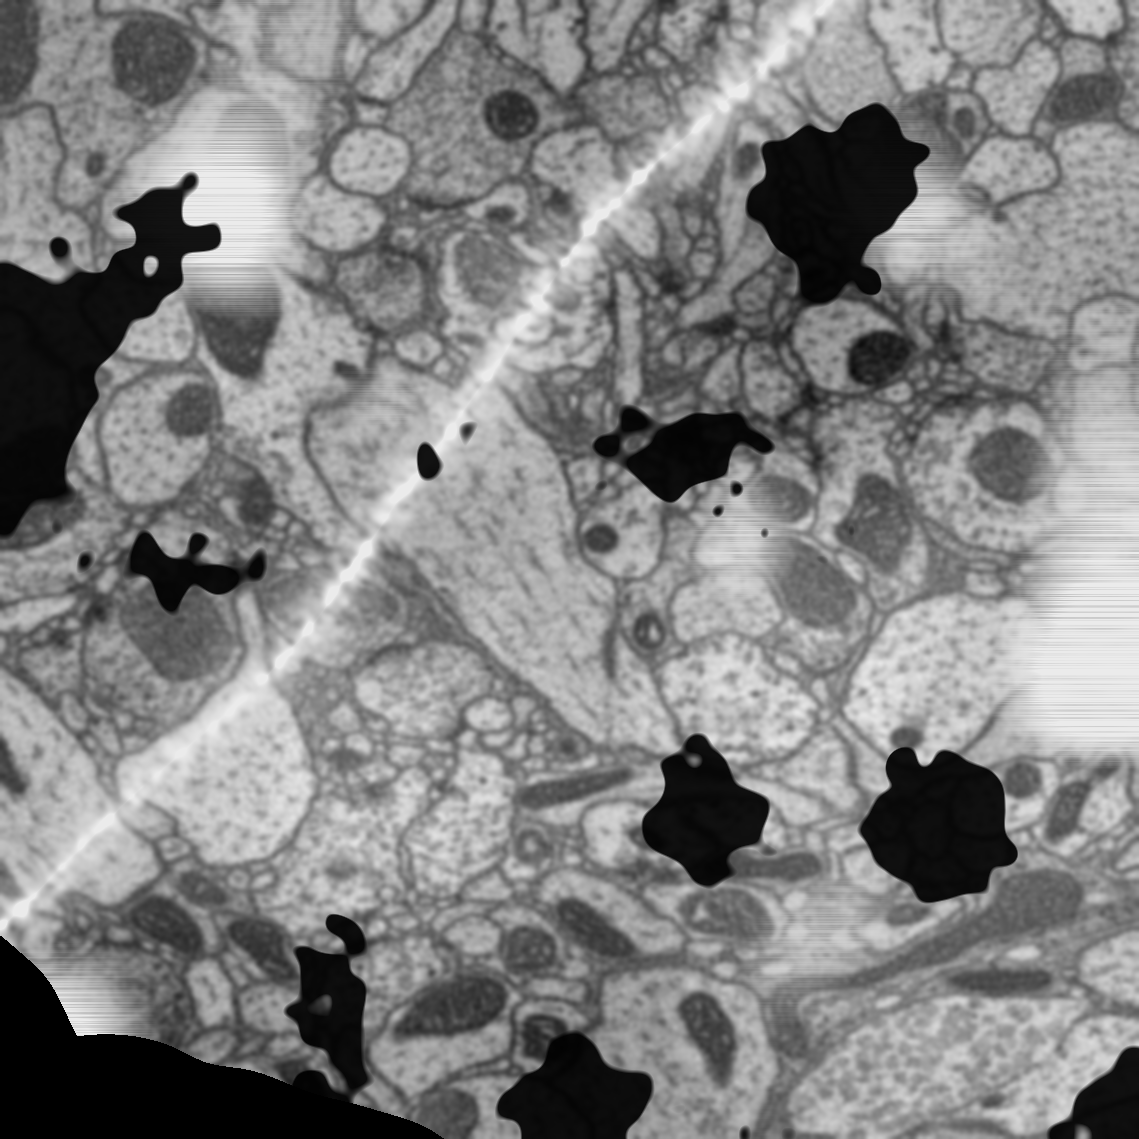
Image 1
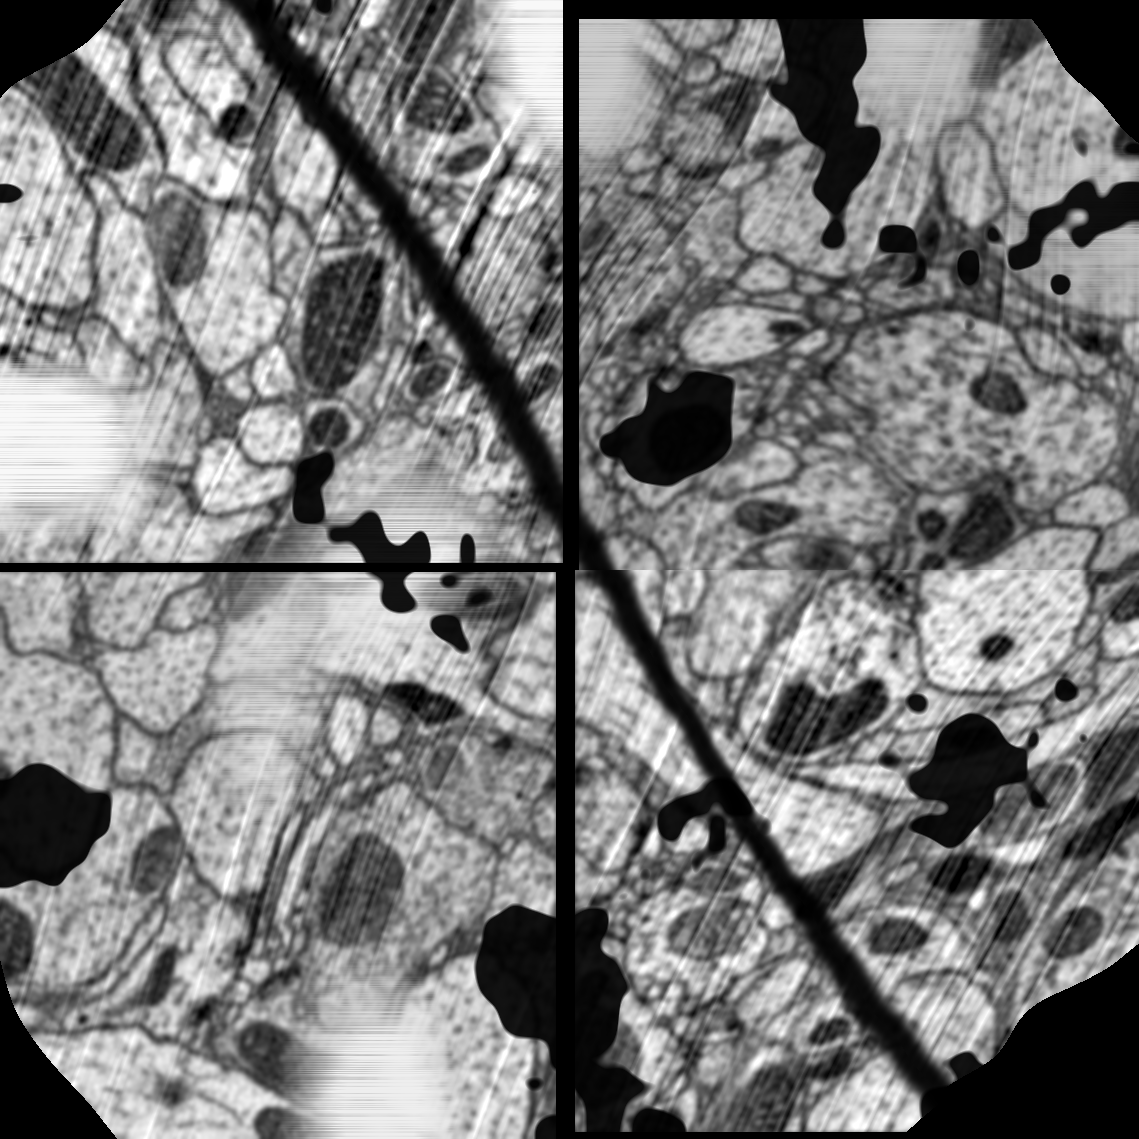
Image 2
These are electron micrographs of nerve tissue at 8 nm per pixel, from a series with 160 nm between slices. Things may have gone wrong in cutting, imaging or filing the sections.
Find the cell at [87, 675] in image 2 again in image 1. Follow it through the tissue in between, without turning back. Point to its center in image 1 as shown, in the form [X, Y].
[8, 243]

